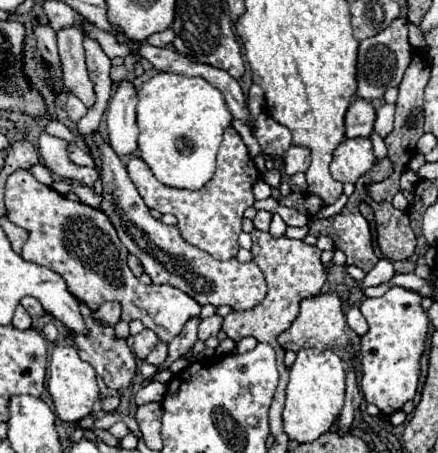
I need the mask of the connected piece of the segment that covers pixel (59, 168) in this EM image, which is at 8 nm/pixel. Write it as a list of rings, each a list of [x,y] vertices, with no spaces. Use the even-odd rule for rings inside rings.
[[[47,132],[39,134],[39,154],[45,162],[45,166],[65,180],[77,180],[85,186],[95,184],[95,168],[85,168],[69,162],[69,142],[57,136],[51,136]]]

